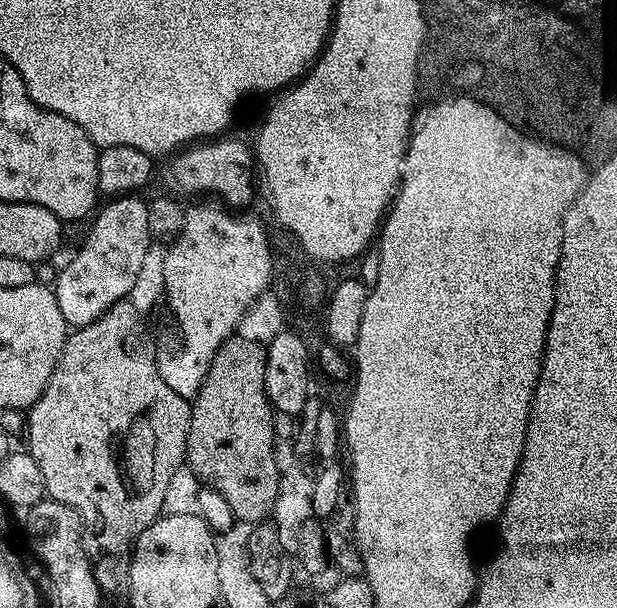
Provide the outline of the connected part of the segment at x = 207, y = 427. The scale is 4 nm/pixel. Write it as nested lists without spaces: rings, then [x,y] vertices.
[[[233,338],[220,347],[212,359],[204,385],[191,401],[192,417],[186,457],[187,467],[192,467],[193,474],[201,476],[204,479],[201,481],[207,487],[218,490],[218,494],[230,502],[233,517],[253,526],[267,521],[277,511],[276,499],[280,496],[281,465],[278,463],[274,409],[264,392],[264,362],[265,349],[254,341]]]

